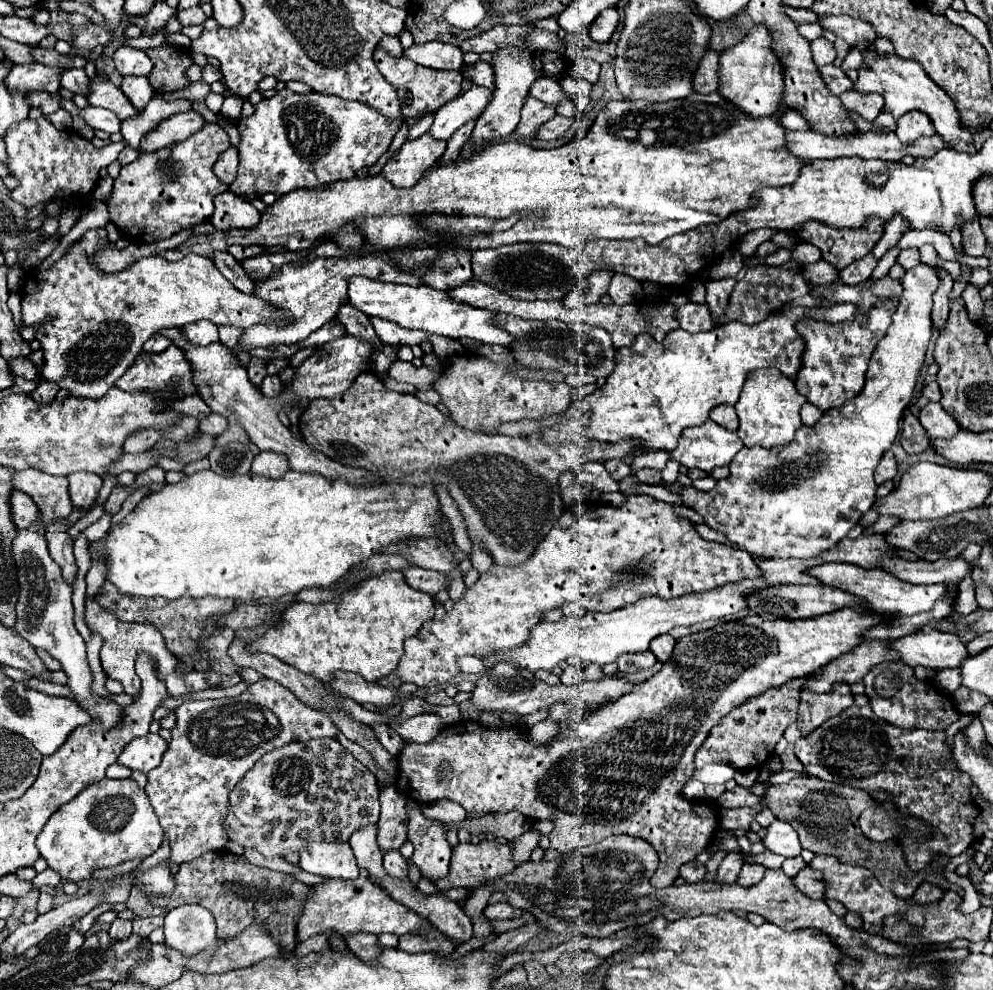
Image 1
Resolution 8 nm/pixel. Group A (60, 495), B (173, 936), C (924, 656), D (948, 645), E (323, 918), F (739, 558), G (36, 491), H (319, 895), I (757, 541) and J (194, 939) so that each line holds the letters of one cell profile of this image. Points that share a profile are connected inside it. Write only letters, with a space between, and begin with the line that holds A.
A G
B J
C D
E H
F
I

